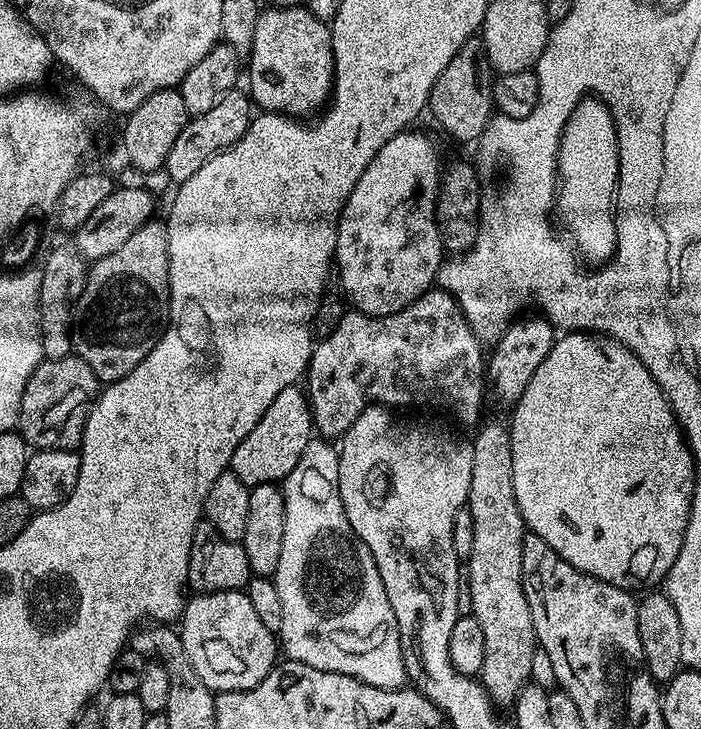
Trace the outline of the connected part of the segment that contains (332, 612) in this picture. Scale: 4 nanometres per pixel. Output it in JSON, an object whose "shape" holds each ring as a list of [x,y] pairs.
{"shape":[[[320,438],[312,439],[306,450],[302,450],[298,466],[294,466],[282,484],[286,502],[286,534],[282,534],[282,558],[278,558],[278,570],[274,577],[278,599],[282,601],[278,644],[287,659],[314,666],[314,670],[346,674],[379,688],[402,688],[408,675],[402,658],[400,627],[386,598],[378,566],[368,547],[354,534],[344,513],[338,490],[340,453],[328,444],[331,443]]]}

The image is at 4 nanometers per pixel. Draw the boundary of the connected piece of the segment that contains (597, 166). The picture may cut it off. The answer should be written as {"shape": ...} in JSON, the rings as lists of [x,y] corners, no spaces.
{"shape":[[[585,98],[570,114],[556,155],[559,177],[554,212],[572,235],[575,251],[599,266],[616,253],[616,184],[620,181],[620,151],[616,127],[608,107],[599,98]]]}

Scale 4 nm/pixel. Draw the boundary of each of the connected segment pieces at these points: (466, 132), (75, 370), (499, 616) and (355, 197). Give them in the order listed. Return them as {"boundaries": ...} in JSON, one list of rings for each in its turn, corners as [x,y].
{"boundaries":[[[[479,35],[471,36],[468,41],[450,58],[450,66],[438,74],[432,93],[428,99],[428,108],[432,116],[456,140],[468,144],[479,141],[480,135],[487,130],[494,116],[492,102],[492,82],[494,73],[492,63],[486,54],[486,46]]],[[[73,354],[57,360],[41,360],[34,374],[30,374],[26,390],[22,394],[18,421],[20,435],[36,450],[79,449],[80,440],[84,436],[84,424],[88,421],[88,413],[92,411],[101,388],[94,370],[90,370],[90,366],[86,366],[86,362],[82,362],[78,355]]],[[[492,420],[481,423],[471,437],[474,450],[474,470],[470,470],[470,490],[466,507],[474,518],[474,550],[466,561],[466,596],[472,599],[470,614],[482,626],[486,637],[486,662],[482,662],[479,681],[484,685],[493,705],[515,705],[516,696],[529,683],[532,675],[532,659],[538,651],[534,622],[530,618],[530,602],[522,590],[522,542],[525,526],[518,502],[514,498],[514,458],[512,457],[512,434],[507,423]]],[[[405,130],[399,132],[394,138],[390,138],[390,142],[386,142],[386,146],[382,146],[382,150],[378,150],[378,154],[370,162],[370,166],[366,166],[366,170],[362,170],[362,178],[358,178],[354,190],[350,190],[350,198],[340,212],[340,225],[336,227],[334,264],[337,269],[340,267],[338,269],[340,287],[345,297],[350,301],[351,307],[355,311],[364,312],[368,316],[389,316],[398,310],[402,310],[410,302],[417,300],[422,293],[433,287],[436,274],[440,271],[442,263],[442,241],[440,229],[436,226],[436,198],[440,195],[440,177],[442,175],[440,152],[436,149],[436,144],[430,137],[412,131],[416,130]]]]}

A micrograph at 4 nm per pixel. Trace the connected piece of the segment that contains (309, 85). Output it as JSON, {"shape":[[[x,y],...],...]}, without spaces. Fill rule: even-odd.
{"shape":[[[303,6],[265,7],[258,26],[254,26],[254,42],[246,63],[246,88],[257,109],[293,118],[311,117],[327,105],[332,94],[332,29]]]}

